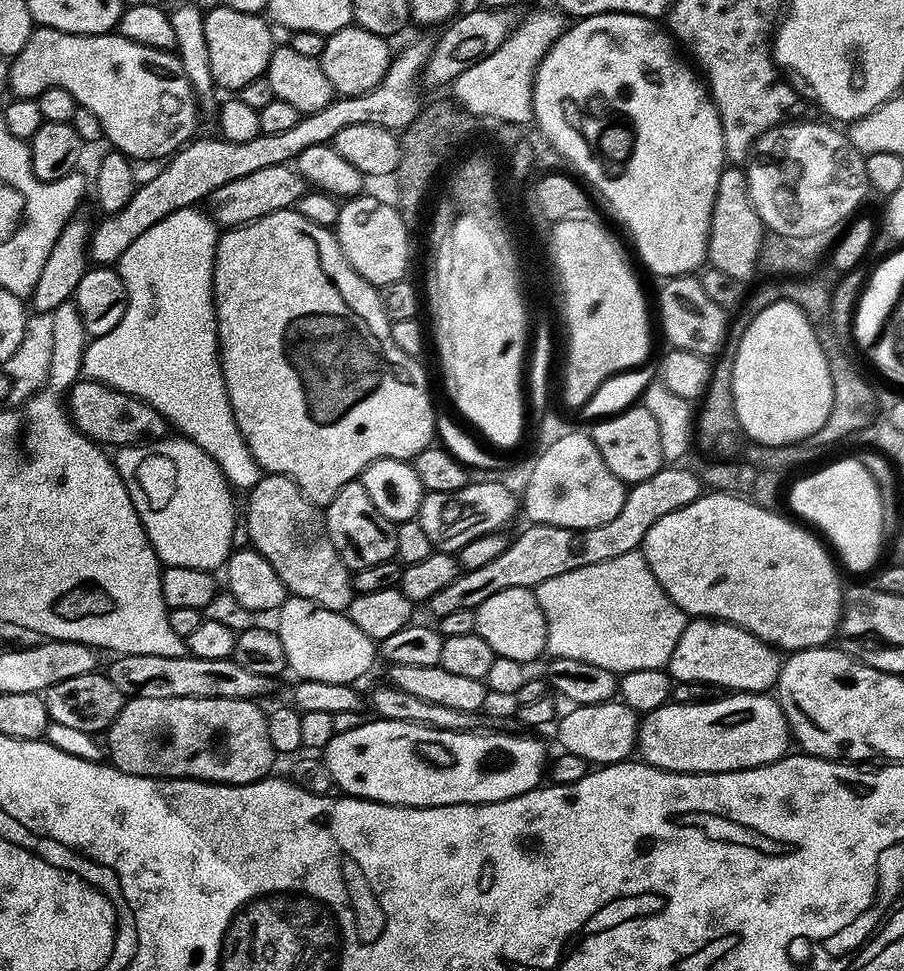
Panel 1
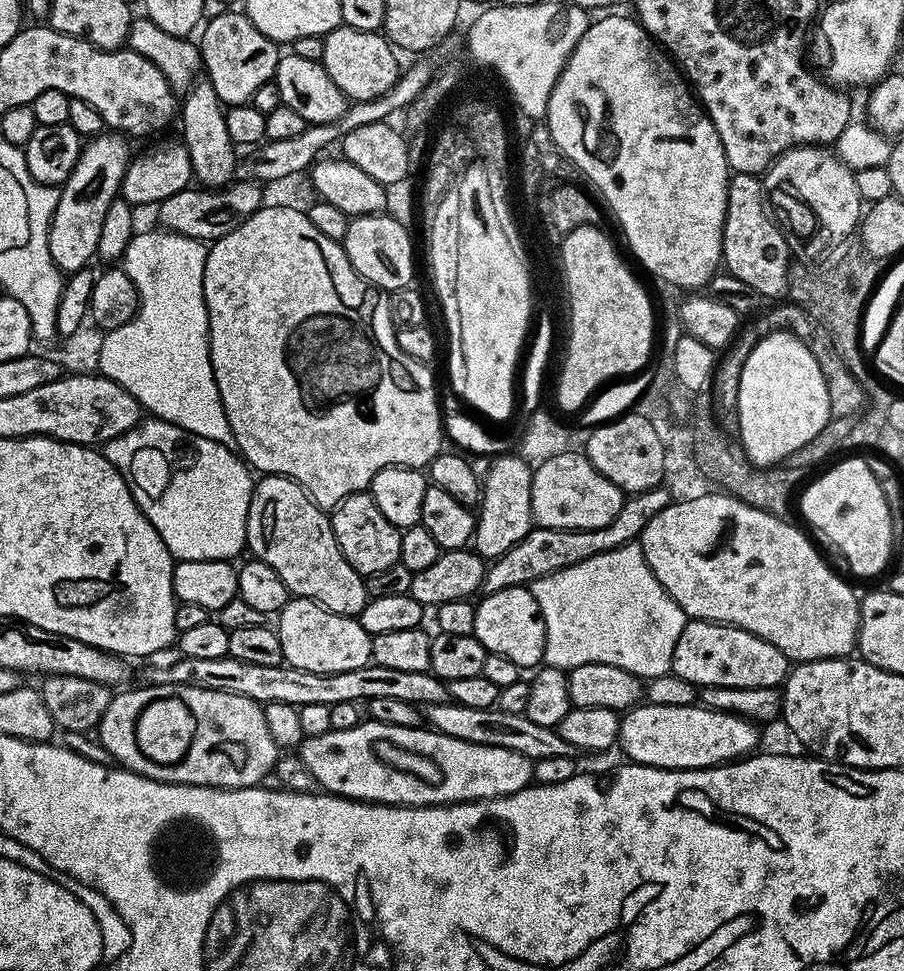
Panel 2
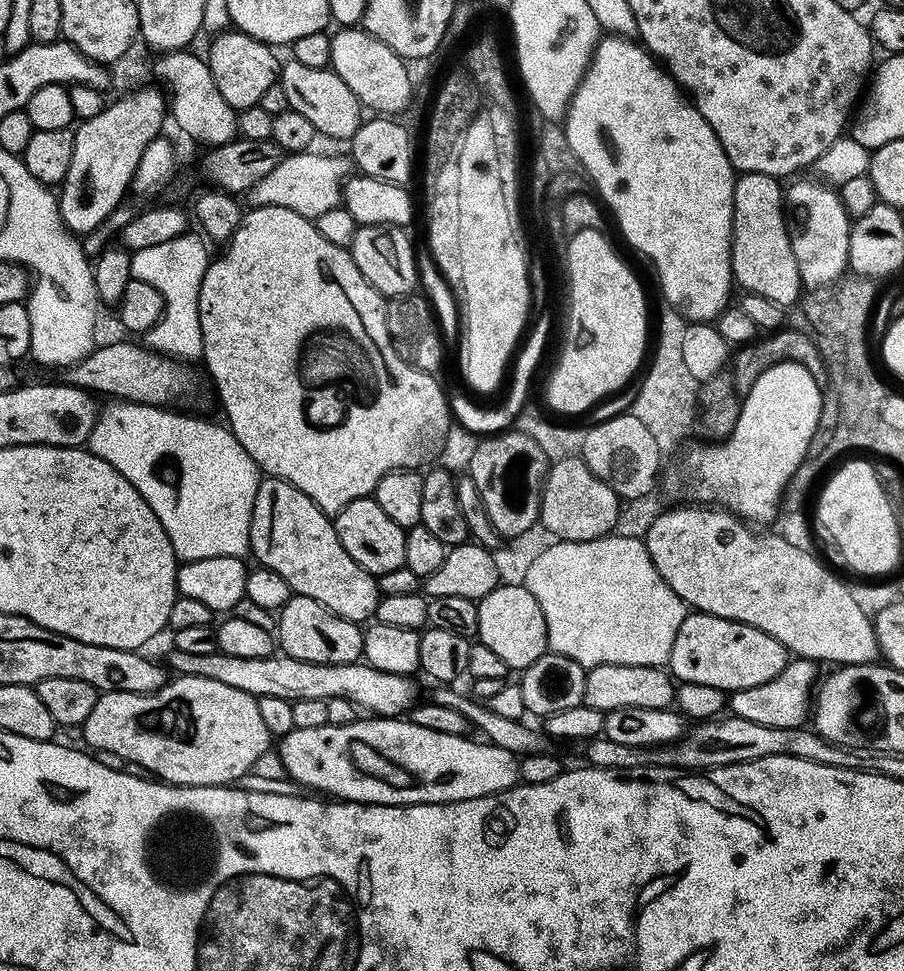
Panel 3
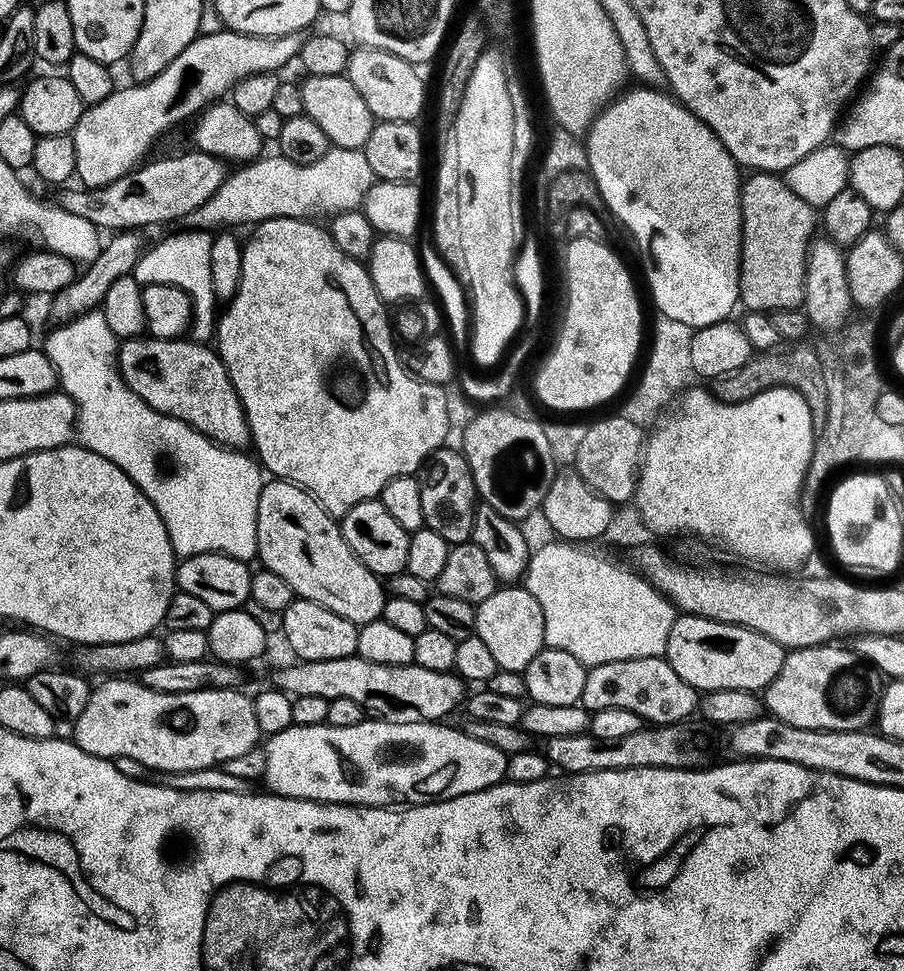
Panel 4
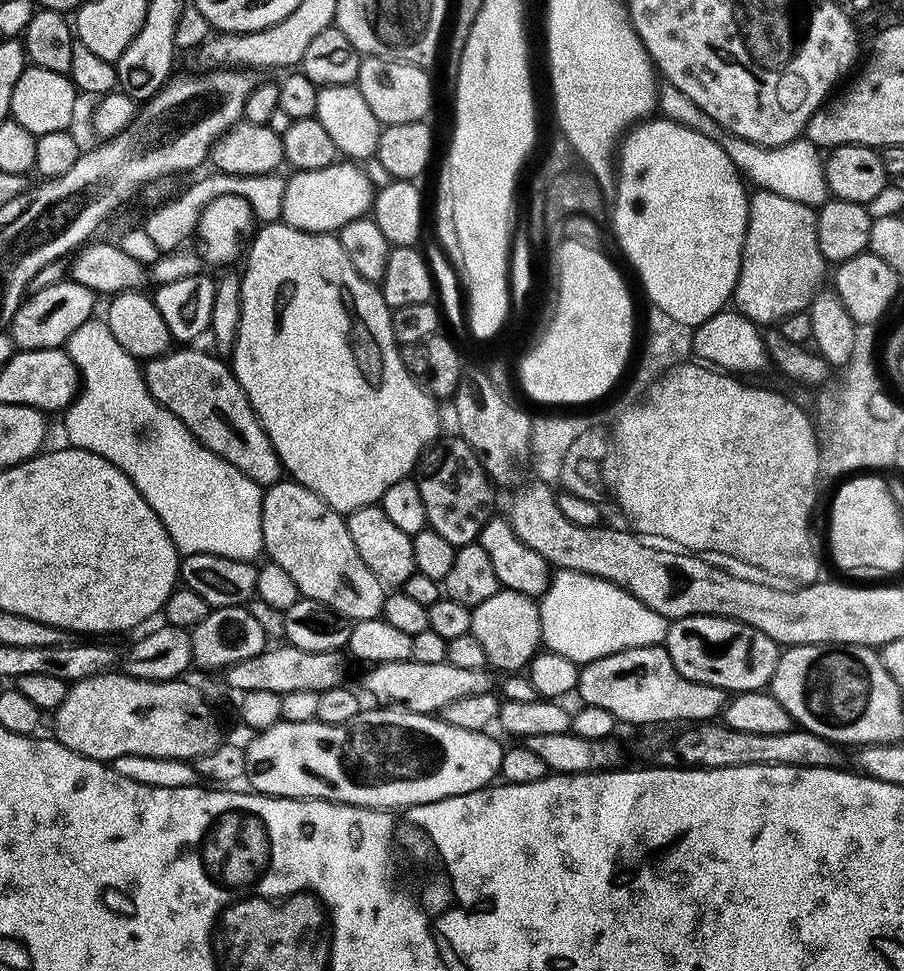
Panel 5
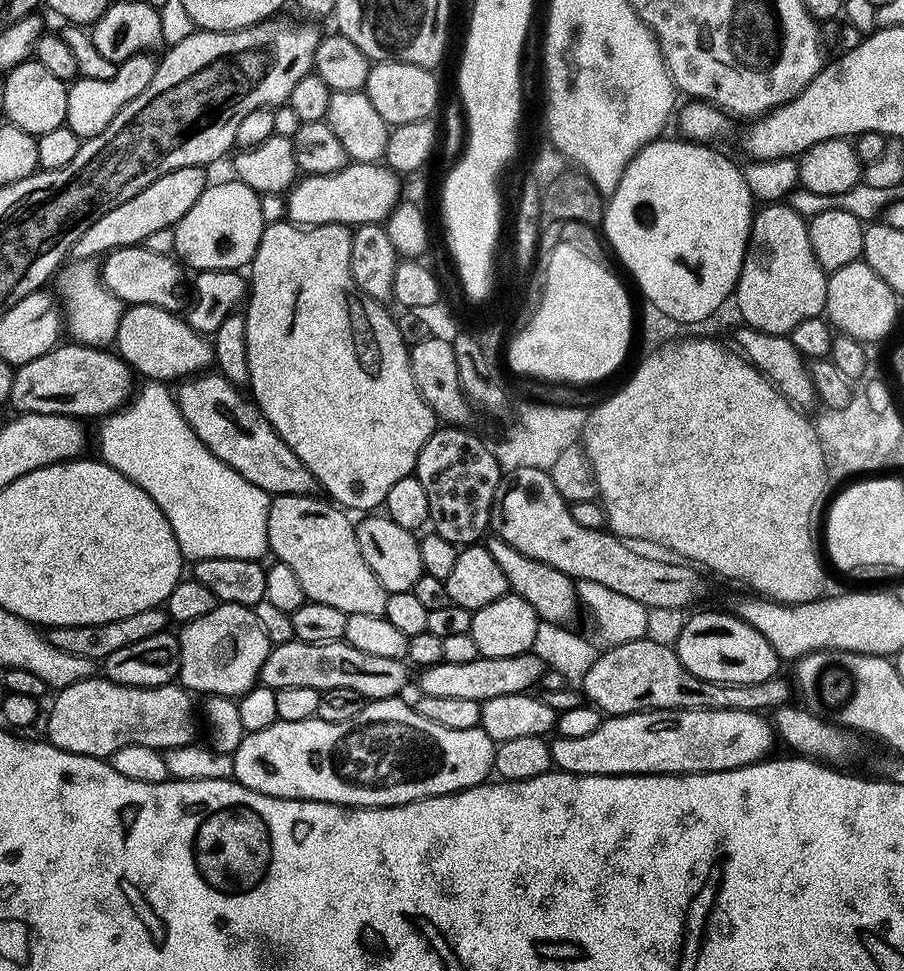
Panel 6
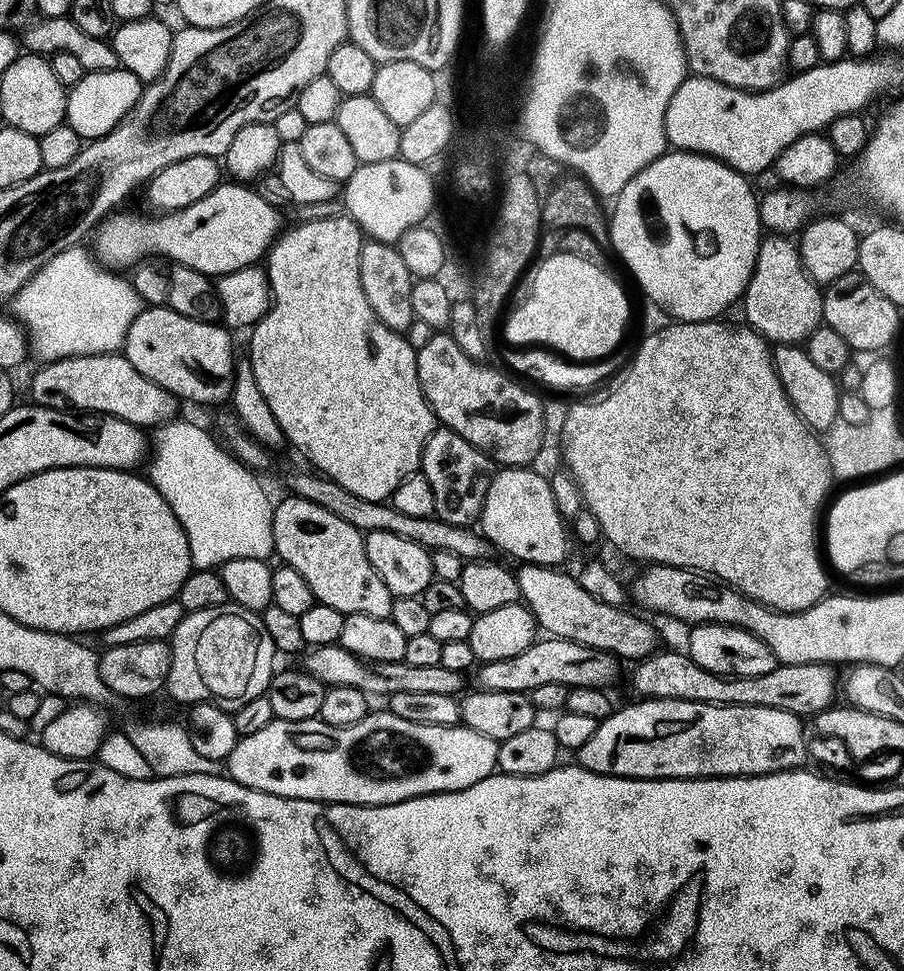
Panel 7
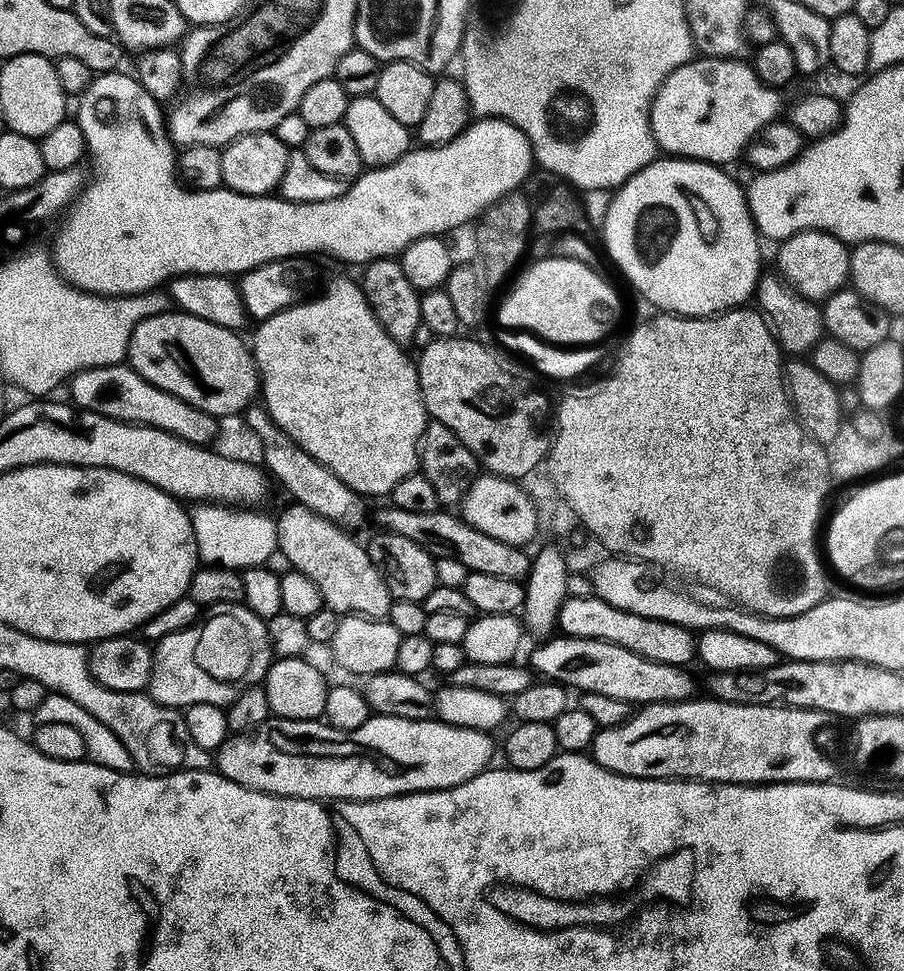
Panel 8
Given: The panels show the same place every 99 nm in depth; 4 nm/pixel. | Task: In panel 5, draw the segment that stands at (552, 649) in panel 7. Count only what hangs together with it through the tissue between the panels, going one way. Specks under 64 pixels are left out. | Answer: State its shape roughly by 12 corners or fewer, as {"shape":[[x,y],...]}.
{"shape":[[411,659],[377,664],[365,693],[440,714],[494,688],[491,671]]}

